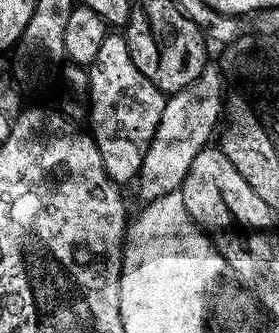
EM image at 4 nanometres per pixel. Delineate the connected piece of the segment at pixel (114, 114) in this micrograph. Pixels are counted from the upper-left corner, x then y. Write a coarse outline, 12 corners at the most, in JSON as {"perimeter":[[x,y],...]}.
{"perimeter":[[123,33],[88,70],[86,118],[113,182],[139,175],[164,91]]}

